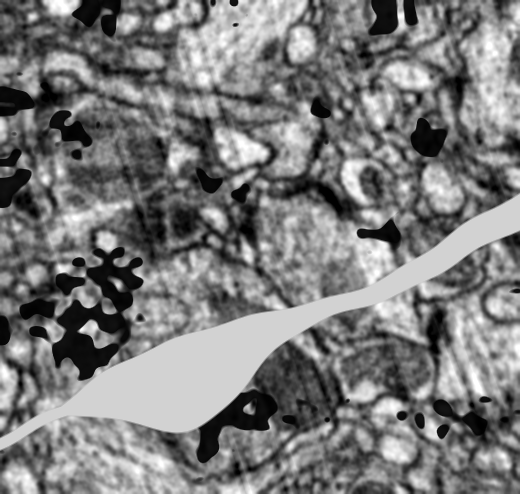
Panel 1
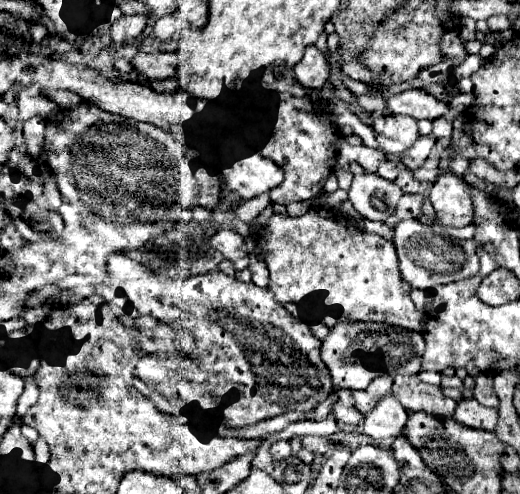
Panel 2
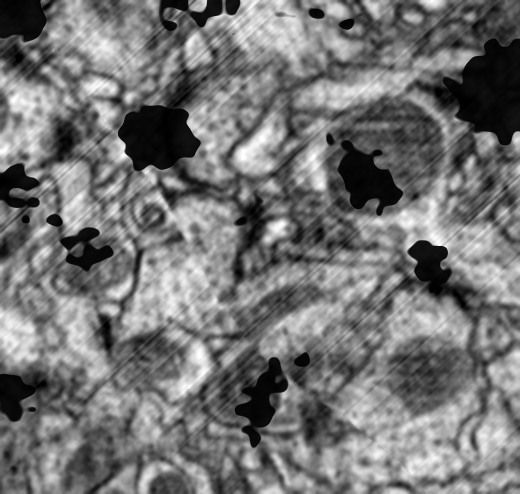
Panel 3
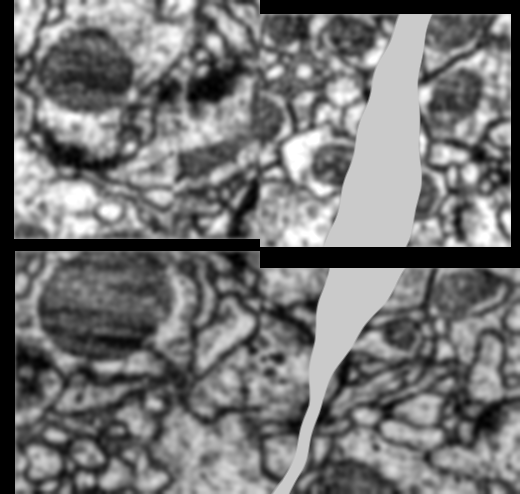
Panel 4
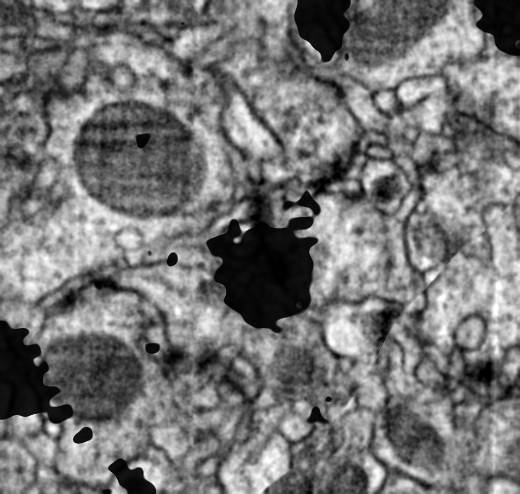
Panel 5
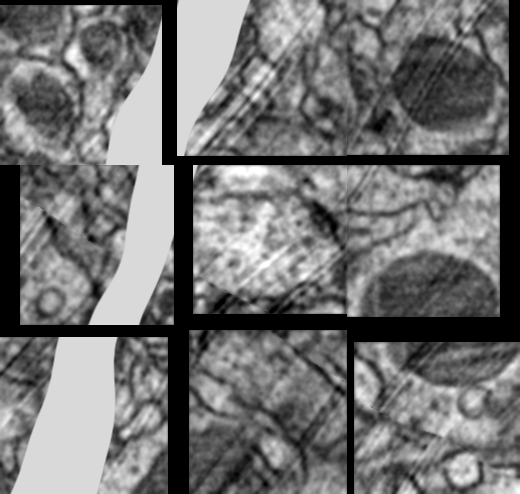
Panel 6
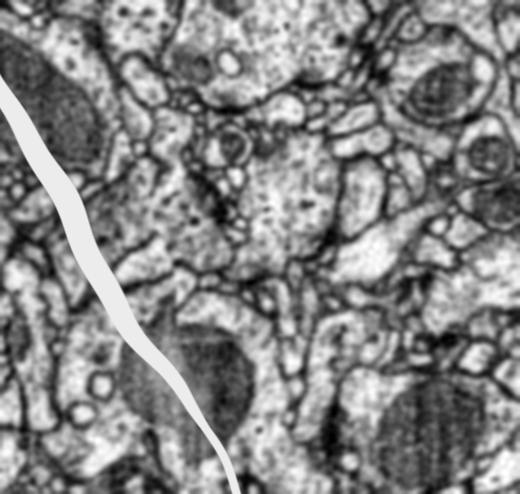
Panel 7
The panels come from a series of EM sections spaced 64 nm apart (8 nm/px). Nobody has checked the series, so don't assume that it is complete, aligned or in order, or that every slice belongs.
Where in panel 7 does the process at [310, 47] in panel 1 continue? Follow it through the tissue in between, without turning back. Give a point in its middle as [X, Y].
[41, 203]

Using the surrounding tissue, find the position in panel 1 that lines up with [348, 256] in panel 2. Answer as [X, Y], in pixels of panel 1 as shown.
[343, 245]

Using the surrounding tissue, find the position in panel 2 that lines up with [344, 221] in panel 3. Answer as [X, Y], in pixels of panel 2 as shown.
[162, 236]

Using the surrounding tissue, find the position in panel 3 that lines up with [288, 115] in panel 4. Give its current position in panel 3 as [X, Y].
[216, 401]

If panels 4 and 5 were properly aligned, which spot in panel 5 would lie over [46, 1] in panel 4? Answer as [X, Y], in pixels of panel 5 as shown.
[43, 442]

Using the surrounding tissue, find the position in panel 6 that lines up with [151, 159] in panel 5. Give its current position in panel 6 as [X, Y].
[419, 311]

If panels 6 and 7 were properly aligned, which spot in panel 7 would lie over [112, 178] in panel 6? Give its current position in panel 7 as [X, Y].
[353, 114]

